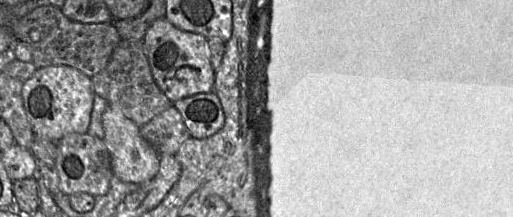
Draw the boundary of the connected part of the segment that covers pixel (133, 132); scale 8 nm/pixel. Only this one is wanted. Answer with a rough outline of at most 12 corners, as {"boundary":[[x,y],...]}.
{"boundary":[[108,105],[103,142],[115,177],[142,184],[160,169],[160,154],[140,126]]}

